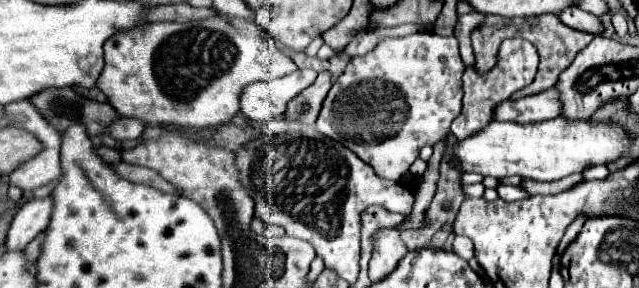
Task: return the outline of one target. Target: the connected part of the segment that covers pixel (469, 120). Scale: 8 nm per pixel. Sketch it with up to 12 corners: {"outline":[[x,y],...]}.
{"outline":[[507,39],[499,63],[463,75],[463,113],[451,125],[459,141],[491,125],[495,107],[529,85],[539,55]]}

